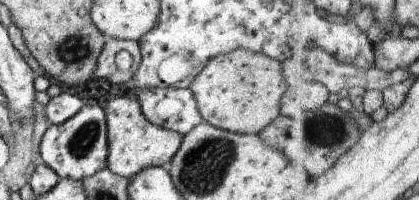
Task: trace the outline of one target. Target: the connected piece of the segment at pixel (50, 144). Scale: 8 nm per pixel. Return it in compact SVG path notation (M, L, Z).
M99 104L82 107L72 118L58 125L51 125L43 134L39 154L61 179L91 177L98 170L104 170L108 156L106 112Z

